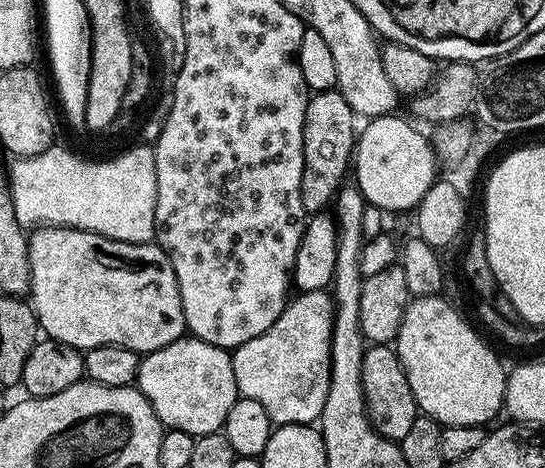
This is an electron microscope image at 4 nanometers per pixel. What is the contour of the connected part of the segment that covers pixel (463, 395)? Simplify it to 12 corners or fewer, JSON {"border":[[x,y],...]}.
{"border":[[410,299],[395,351],[418,409],[488,425],[506,365],[444,300]]}

